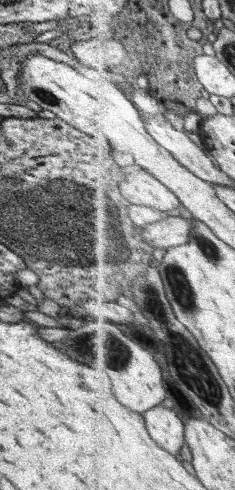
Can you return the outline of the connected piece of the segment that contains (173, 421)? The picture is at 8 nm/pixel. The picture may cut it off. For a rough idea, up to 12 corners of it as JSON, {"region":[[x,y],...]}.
{"region":[[177,407],[144,413],[153,439],[177,455],[186,423]]}

